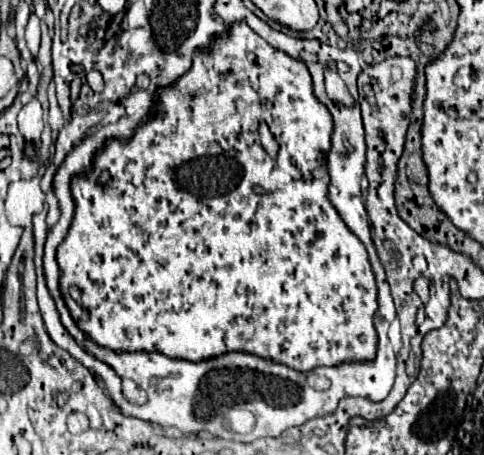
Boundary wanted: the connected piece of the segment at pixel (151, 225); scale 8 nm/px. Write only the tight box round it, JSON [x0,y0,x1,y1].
[56,22,378,372]

